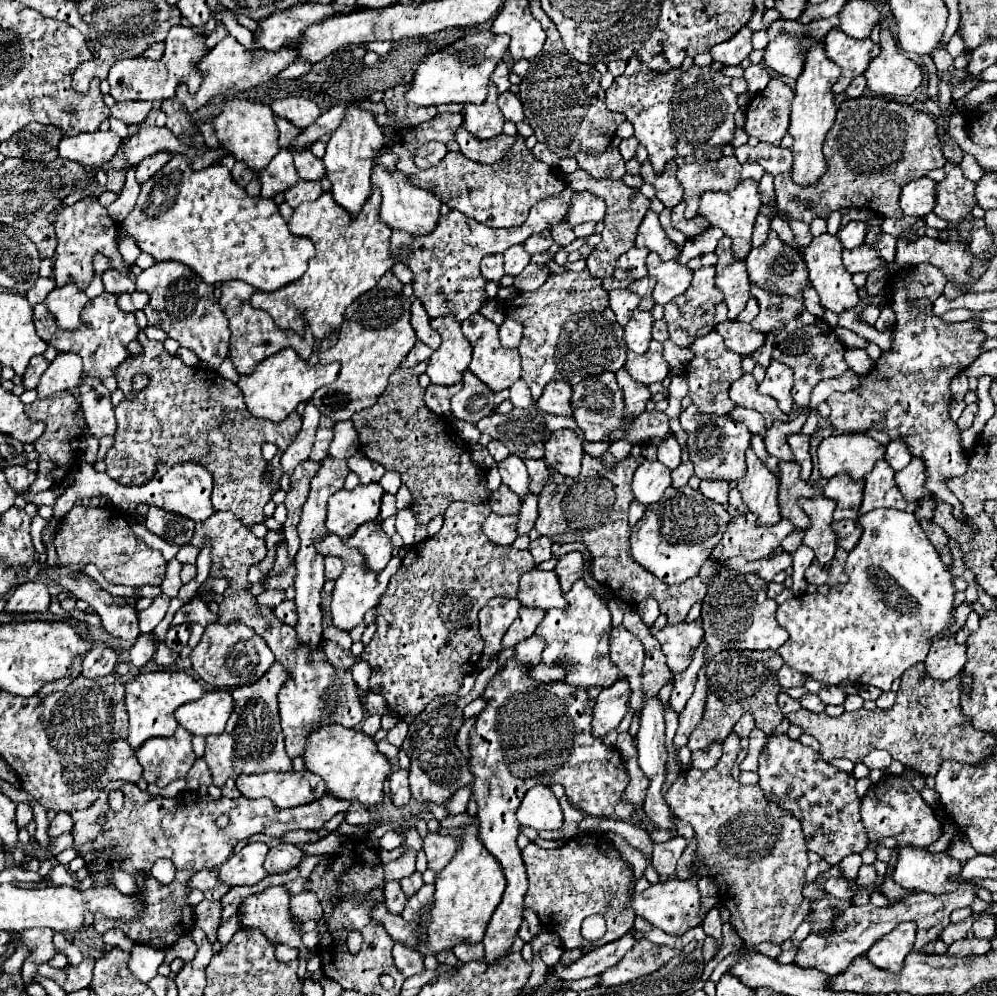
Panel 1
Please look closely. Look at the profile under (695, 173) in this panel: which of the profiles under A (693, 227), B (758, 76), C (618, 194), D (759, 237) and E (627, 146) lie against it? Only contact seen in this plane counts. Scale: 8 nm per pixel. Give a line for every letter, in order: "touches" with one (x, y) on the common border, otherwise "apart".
A: touches (684, 211)
B: apart
C: apart
D: apart
E: apart

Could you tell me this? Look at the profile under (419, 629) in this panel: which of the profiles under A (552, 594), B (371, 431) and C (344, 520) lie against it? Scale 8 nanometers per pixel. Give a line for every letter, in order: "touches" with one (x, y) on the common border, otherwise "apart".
A: touches (519, 578)
B: touches (463, 501)
C: apart

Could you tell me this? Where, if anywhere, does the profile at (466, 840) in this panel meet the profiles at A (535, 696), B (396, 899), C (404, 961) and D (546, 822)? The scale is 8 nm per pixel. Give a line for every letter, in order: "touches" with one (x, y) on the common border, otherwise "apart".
A: touches (502, 872)
B: touches (390, 909)
C: touches (410, 946)
D: apart

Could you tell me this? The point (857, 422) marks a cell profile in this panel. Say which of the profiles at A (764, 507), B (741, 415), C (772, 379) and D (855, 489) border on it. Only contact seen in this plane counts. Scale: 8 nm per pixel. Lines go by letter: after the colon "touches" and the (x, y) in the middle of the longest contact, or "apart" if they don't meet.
A: apart
B: apart
C: apart
D: apart

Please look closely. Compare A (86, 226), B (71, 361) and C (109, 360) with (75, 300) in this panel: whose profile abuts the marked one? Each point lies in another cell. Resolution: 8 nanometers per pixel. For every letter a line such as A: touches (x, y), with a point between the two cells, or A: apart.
A: touches (74, 284)
B: apart
C: touches (56, 322)

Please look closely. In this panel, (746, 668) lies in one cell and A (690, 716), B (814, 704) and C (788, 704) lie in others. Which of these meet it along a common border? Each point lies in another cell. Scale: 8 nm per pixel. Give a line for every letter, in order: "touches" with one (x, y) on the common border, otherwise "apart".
A: touches (703, 706)
B: apart
C: touches (778, 704)

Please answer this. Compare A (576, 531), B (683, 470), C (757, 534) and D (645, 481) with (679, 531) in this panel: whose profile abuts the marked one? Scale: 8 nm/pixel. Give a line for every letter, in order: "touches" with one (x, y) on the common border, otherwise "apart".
A: touches (650, 571)
B: touches (679, 486)
C: touches (719, 537)
D: touches (660, 497)

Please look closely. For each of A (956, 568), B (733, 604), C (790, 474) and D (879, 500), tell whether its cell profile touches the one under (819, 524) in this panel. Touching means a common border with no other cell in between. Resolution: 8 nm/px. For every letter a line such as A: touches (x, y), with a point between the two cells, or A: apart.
A: apart
B: apart
C: touches (803, 510)
D: apart

